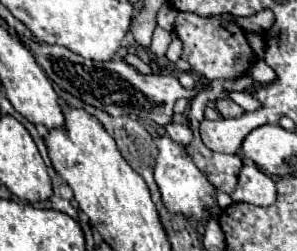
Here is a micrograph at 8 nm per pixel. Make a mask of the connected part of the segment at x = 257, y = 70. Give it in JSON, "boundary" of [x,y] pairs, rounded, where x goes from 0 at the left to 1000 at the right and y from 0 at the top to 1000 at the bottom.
{"boundary":[[[872,235],[872,243],[845,267],[838,307],[845,307],[859,331],[872,331],[872,339],[906,339],[906,331],[926,331],[926,315],[933,315],[926,283],[919,283],[886,235]]]}

